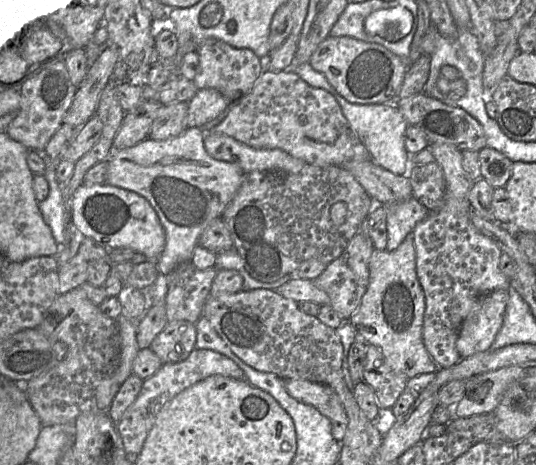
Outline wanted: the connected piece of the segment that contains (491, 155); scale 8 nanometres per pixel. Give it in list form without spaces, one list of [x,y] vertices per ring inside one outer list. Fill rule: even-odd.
[[[488,146],[479,151],[479,161],[482,178],[493,188],[505,187],[512,175],[513,162]]]

